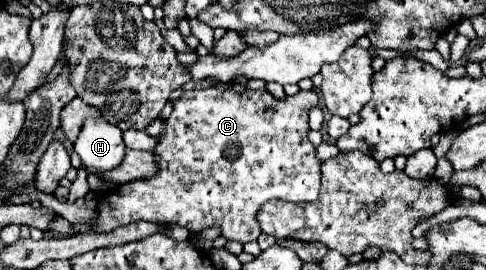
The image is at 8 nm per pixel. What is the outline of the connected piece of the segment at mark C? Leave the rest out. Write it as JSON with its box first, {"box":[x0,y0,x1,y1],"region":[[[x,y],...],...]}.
{"box":[72,87,320,243],"region":[[[210,87],[210,89],[204,89],[204,91],[184,91],[184,95],[174,101],[174,111],[170,113],[170,117],[166,119],[166,129],[164,133],[160,135],[160,143],[156,145],[154,149],[154,155],[156,155],[156,161],[160,163],[160,171],[158,175],[150,177],[150,179],[142,179],[142,181],[132,181],[132,183],[124,183],[124,185],[118,185],[116,189],[112,189],[110,193],[106,193],[100,203],[98,203],[98,209],[96,209],[96,219],[92,223],[72,223],[72,229],[74,233],[108,233],[120,225],[128,225],[128,223],[134,223],[134,221],[158,221],[158,223],[164,223],[164,225],[182,225],[186,227],[190,233],[200,233],[204,229],[210,229],[210,227],[218,227],[220,235],[226,237],[228,241],[230,239],[236,239],[240,243],[248,243],[248,241],[254,241],[256,237],[260,237],[260,225],[258,225],[258,209],[262,207],[262,203],[270,201],[270,199],[282,199],[282,201],[292,201],[292,203],[300,203],[300,201],[316,201],[318,199],[318,191],[320,191],[320,161],[316,159],[316,153],[314,153],[314,145],[308,141],[308,111],[312,107],[318,105],[318,93],[312,89],[312,91],[300,91],[298,95],[294,97],[286,97],[284,101],[278,101],[274,99],[266,89],[260,89],[260,91],[244,91],[244,93],[236,93],[236,91],[230,91],[230,89],[218,89],[218,87]]]}

